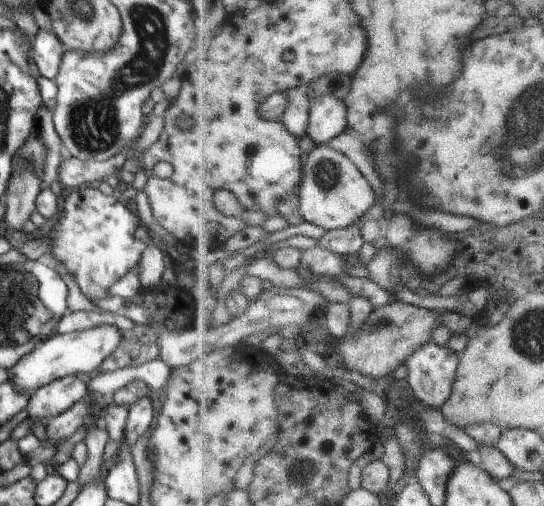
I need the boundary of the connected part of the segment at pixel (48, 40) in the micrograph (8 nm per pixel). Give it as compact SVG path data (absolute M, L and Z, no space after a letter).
M39 28L37 37L33 41L33 59L43 77L55 79L62 63L64 50L64 46L55 32Z

